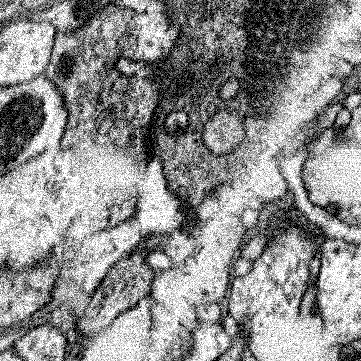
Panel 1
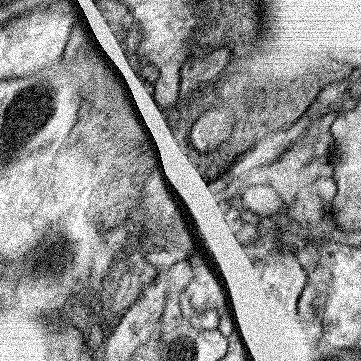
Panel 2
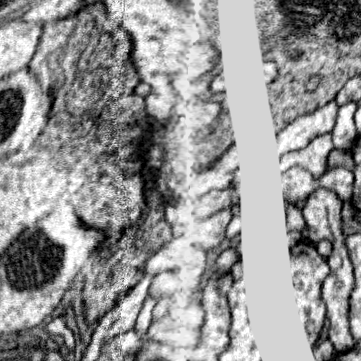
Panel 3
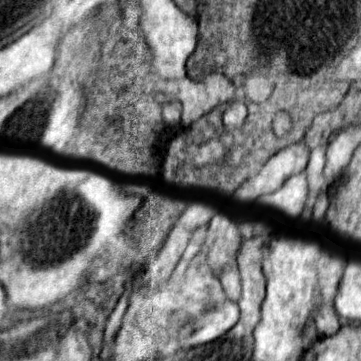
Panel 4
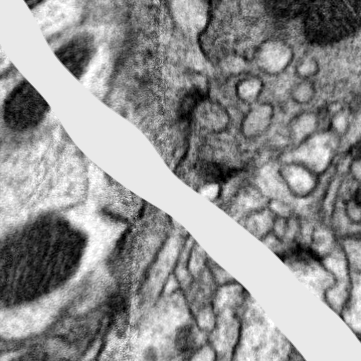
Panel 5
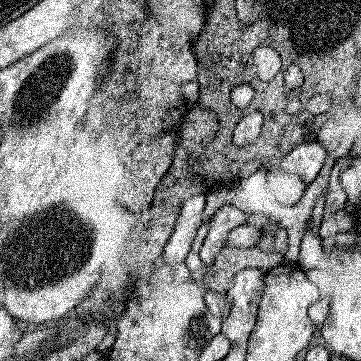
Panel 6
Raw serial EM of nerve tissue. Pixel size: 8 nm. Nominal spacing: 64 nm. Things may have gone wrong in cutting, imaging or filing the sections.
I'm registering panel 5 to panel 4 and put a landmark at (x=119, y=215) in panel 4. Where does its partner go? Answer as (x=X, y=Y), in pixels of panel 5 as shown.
(x=106, y=240)

